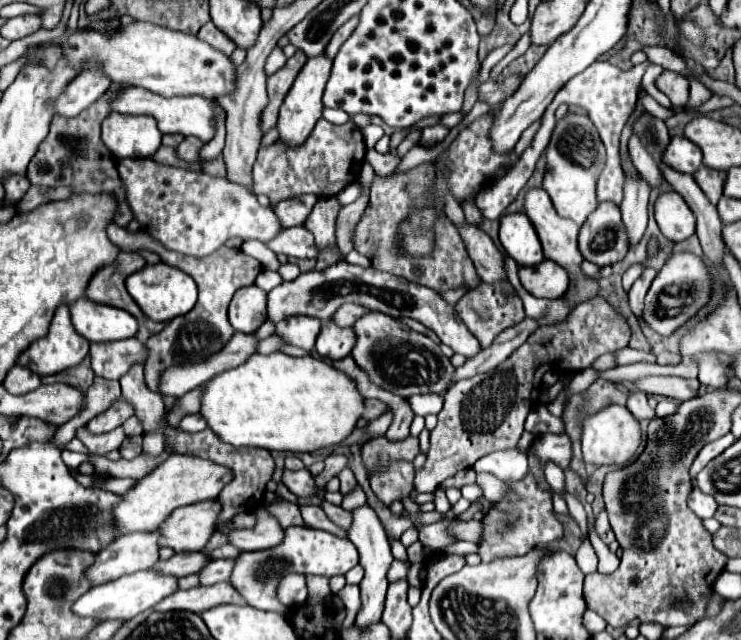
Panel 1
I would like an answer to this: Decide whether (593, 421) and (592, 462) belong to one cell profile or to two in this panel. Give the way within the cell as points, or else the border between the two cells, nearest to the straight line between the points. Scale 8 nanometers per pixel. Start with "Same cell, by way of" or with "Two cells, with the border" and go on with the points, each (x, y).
Same cell, by way of (599, 436)

